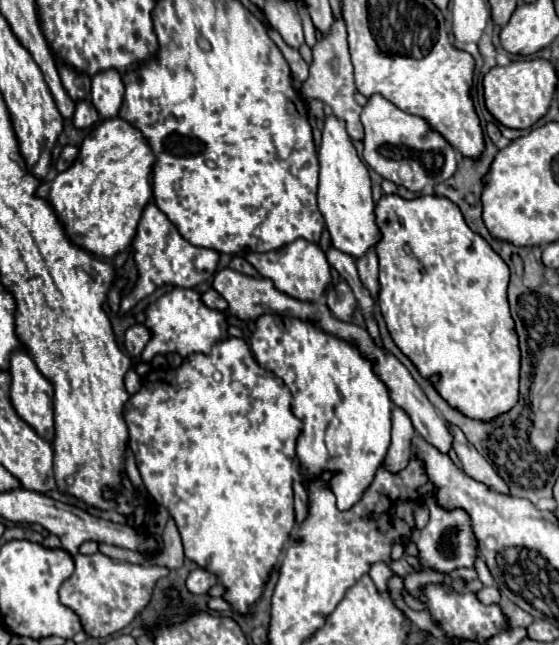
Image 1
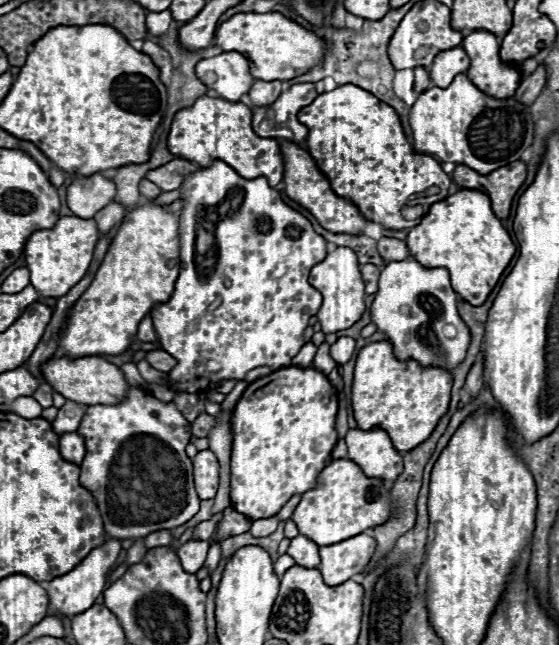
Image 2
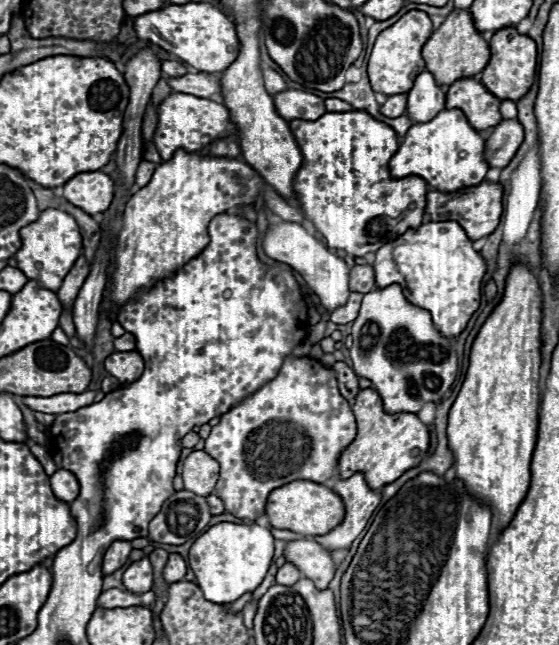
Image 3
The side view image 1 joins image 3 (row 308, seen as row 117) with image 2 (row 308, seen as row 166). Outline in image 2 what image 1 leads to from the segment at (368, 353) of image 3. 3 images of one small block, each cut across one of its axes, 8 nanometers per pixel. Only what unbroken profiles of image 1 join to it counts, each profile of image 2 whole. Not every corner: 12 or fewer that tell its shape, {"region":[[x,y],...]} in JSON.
{"region":[[388,262],[372,322],[400,360],[454,370],[470,332],[446,268]]}

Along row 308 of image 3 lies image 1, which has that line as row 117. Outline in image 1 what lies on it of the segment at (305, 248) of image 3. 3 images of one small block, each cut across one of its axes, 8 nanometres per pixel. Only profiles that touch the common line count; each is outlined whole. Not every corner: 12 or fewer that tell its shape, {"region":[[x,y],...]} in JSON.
{"region":[[326,118],[318,210],[340,252],[378,244],[368,170]]}

